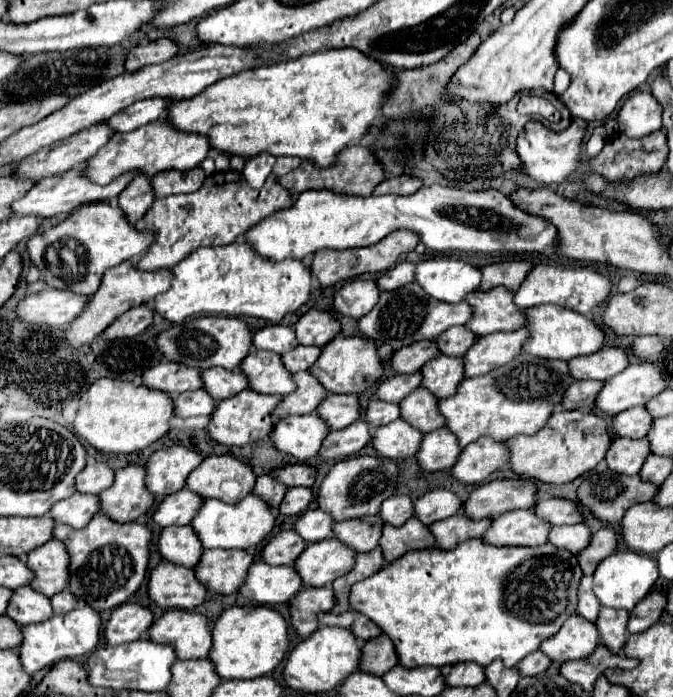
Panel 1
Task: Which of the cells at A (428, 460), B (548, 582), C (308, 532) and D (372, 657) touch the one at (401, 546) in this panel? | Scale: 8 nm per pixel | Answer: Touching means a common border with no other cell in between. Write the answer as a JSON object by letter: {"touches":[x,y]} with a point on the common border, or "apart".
{"A":"apart","B":{"touches":[410,550]},"C":"apart","D":"apart"}

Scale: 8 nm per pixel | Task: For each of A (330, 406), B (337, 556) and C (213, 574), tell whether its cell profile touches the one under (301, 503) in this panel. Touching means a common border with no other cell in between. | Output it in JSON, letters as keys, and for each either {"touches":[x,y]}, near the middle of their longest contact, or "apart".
{"A":"apart","B":"apart","C":"apart"}

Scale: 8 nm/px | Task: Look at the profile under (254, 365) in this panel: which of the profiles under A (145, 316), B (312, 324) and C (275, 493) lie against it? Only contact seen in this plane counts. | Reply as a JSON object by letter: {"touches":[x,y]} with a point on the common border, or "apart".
{"A":"apart","B":"apart","C":"apart"}

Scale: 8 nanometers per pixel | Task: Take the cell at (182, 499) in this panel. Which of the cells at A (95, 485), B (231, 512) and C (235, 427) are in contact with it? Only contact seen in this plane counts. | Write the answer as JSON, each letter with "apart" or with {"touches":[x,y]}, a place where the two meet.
{"A":"apart","B":{"touches":[195,512]},"C":"apart"}

